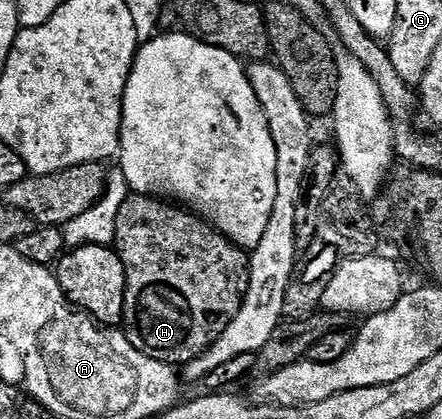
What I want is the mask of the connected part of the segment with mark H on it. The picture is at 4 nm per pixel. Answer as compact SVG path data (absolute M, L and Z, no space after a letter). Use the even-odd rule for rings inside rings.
M129 195L118 210L114 247L126 274L122 328L142 354L163 364L186 366L199 358L238 314L250 282L249 253L191 211L155 196Z

